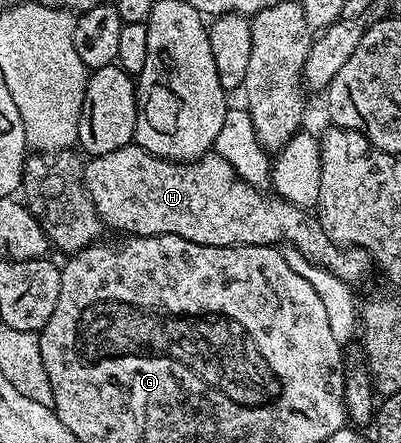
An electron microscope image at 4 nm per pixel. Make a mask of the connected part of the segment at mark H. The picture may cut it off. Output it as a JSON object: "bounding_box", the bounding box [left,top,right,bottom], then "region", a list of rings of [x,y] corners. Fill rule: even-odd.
{"bounding_box":[82,142,372,286],"region":[[[131,142],[120,150],[90,156],[82,170],[82,182],[86,186],[86,193],[96,206],[103,225],[107,229],[115,228],[116,231],[122,232],[118,234],[179,236],[200,246],[282,246],[287,240],[292,247],[298,248],[300,255],[307,256],[324,271],[331,272],[336,278],[335,281],[351,286],[358,286],[369,274],[370,264],[372,268],[372,257],[366,249],[338,244],[324,230],[321,219],[313,211],[295,203],[293,199],[282,199],[277,194],[270,194],[270,197],[261,196],[263,193],[259,189],[239,178],[236,170],[232,170],[232,166],[228,166],[228,162],[216,154],[207,154],[193,162],[179,162],[153,156],[148,150]]]}

